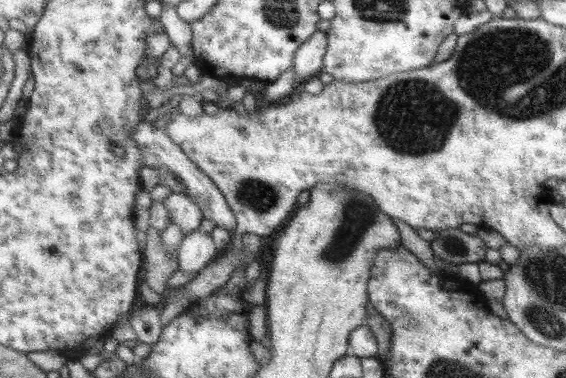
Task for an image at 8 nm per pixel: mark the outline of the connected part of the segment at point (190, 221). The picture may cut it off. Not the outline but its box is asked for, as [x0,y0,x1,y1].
[162,192,203,235]

